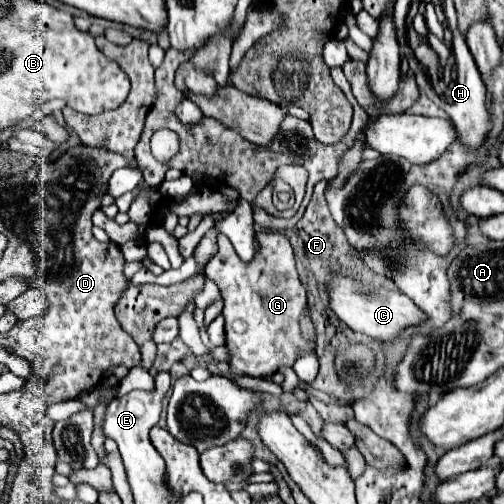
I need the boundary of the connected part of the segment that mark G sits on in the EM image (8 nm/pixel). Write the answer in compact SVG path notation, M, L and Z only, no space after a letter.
M258 232L260 250L252 262L242 262L224 234L218 235L217 244L218 254L206 264L204 272L224 294L224 346L230 372L266 380L278 368L292 366L302 352L314 352L314 340L304 338L300 328L306 312L306 290L298 280L290 240L280 232Z

